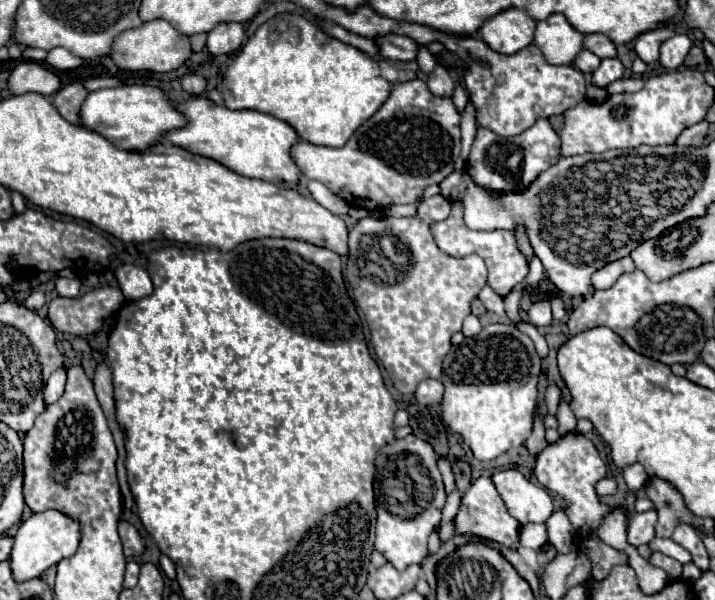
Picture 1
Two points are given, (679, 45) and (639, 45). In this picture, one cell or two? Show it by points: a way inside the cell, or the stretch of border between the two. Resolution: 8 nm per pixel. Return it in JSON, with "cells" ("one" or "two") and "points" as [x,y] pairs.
{"cells":"two","points":[[657,64],[659,61],[660,46],[664,42],[666,42],[666,40],[673,38],[676,32]]}

